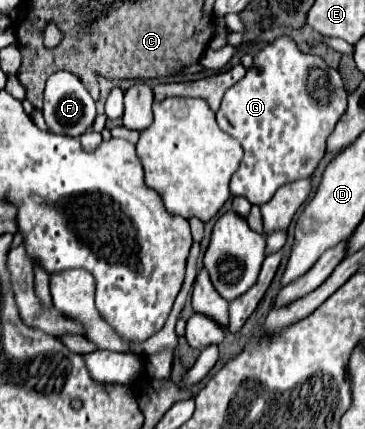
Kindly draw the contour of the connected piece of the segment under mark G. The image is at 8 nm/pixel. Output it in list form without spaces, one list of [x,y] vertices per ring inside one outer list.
[[[279,36],[253,58],[253,66],[245,76],[227,90],[221,108],[217,110],[217,124],[223,132],[237,138],[245,150],[239,170],[231,178],[231,194],[245,196],[251,204],[265,204],[275,190],[285,182],[309,178],[325,154],[325,140],[335,128],[337,120],[347,108],[347,90],[339,70],[325,64],[321,56],[305,54],[297,48],[291,36]]]

